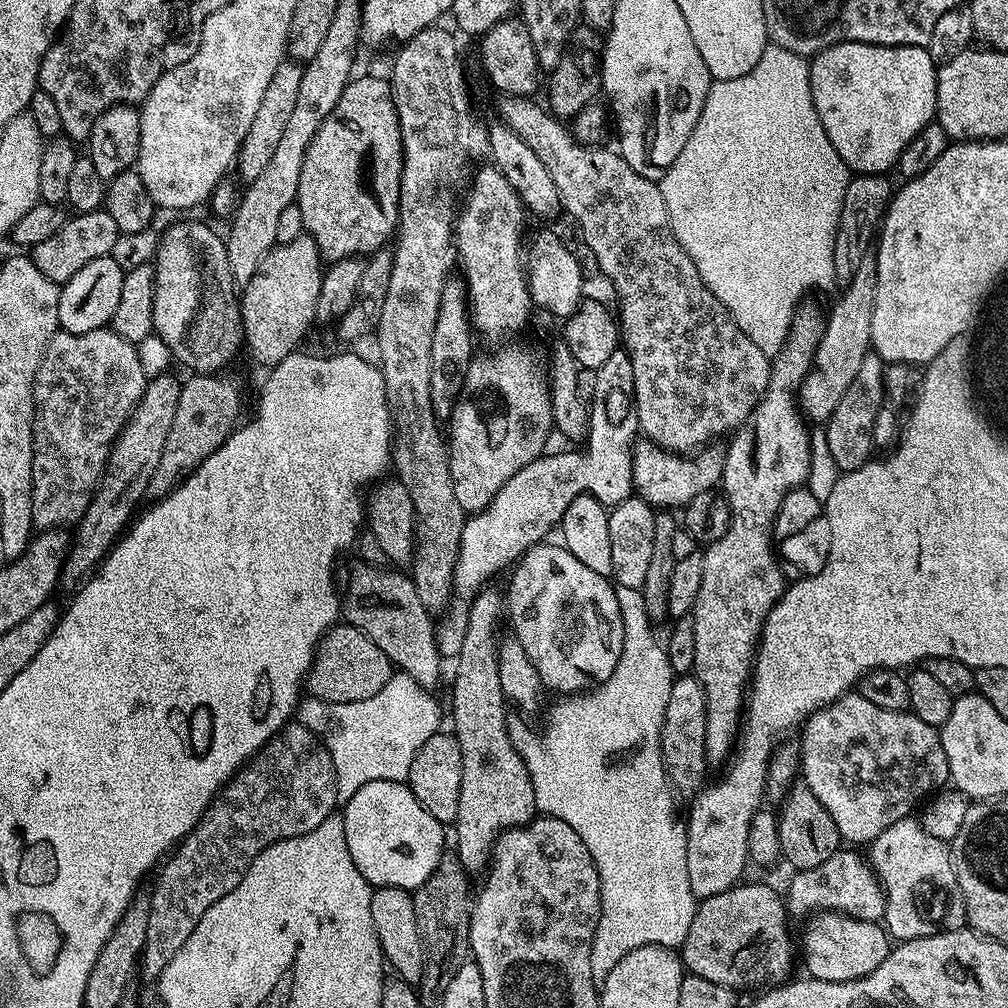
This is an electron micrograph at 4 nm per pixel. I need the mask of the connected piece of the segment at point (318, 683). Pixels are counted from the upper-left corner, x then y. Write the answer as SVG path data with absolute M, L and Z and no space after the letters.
M347 622L337 623L324 637L308 672L306 688L311 695L329 704L359 702L378 694L394 673L394 665L386 654L362 629Z

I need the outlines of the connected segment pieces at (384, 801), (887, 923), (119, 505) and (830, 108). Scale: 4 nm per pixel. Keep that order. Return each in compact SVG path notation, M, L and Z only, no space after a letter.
M386 780L369 782L345 803L344 808L346 812L343 812L342 819L346 830L347 846L350 847L351 857L354 858L359 872L368 879L372 887L415 890L421 888L432 877L445 851L446 828L416 800L416 796L407 783Z
M907 816L894 822L894 826L890 826L882 834L878 834L878 838L874 838L867 849L866 859L884 888L882 924L893 941L926 938L939 932L952 932L956 928L965 927L964 899L952 865L949 841L939 840L934 835L928 834L919 819Z
M160 376L157 380L147 381L144 397L137 402L124 431L117 437L108 456L107 471L93 495L92 503L87 506L83 520L79 521L80 534L77 538L75 536L68 558L64 561L62 580L65 585L79 585L111 552L113 543L119 540L129 527L137 511L136 499L140 492L142 496L147 489L148 479L154 474L162 458L170 426L174 426L174 414L178 410L181 387L181 381L176 381L172 376Z
M842 42L841 44L824 48L811 57L808 73L810 74L810 90L814 98L814 110L818 110L818 118L826 130L826 138L830 138L834 150L838 150L842 162L846 162L846 166L853 173L864 173L866 175L890 173L888 171L891 168L893 171L899 165L900 154L906 150L906 146L910 146L910 142L914 142L914 138L927 124L931 124L936 120L936 103L938 102L936 74L938 64L937 61L932 61L932 56L928 51L927 47L919 48L918 46L906 46L905 44L886 46L885 44L867 44L866 42Z

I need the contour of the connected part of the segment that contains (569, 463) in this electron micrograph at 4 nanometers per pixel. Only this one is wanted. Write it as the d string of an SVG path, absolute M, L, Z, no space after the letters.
M617 350L602 362L600 368L594 372L596 389L590 397L591 429L588 433L586 443L583 445L584 452L556 452L545 454L540 459L530 462L526 467L520 468L514 478L502 486L498 492L481 512L469 515L464 522L462 530L462 542L460 543L460 554L456 563L456 574L453 580L455 599L451 601L448 617L444 625L438 628L438 643L441 657L459 657L462 644L466 638L468 626L469 602L476 599L476 596L485 586L493 583L499 572L504 572L513 567L524 553L529 552L536 544L545 539L544 536L552 527L554 529L561 523L574 498L584 493L591 495L598 502L605 506L621 504L623 500L633 495L634 485L632 483L632 456L638 443L640 423L636 417L636 395L634 394L634 366L630 362L627 351Z

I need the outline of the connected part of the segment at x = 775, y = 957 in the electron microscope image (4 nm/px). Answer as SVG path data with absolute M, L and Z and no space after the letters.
M741 882L735 888L726 890L722 894L714 894L713 896L703 897L697 903L696 913L694 914L694 922L690 922L690 934L686 934L682 945L682 959L685 969L691 975L698 978L707 978L710 982L718 982L718 986L726 986L733 990L741 990L740 988L752 988L755 984L764 984L760 986L775 986L789 979L788 971L792 968L792 932L788 929L788 920L790 921L790 913L783 895L780 896L768 884L747 884Z

